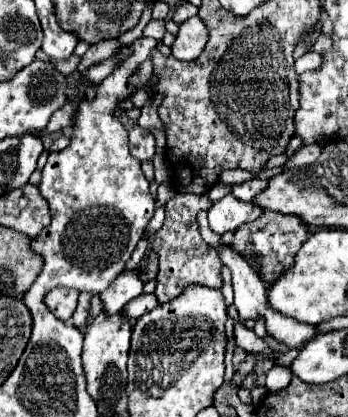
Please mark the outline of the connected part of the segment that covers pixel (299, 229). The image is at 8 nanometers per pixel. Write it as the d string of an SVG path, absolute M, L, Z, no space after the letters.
M264 210L260 218L256 218L254 222L246 222L246 226L240 226L236 230L236 236L230 242L230 246L242 256L252 256L252 254L260 256L260 266L262 266L260 274L268 282L274 282L288 266L292 266L296 250L300 250L300 246L308 238L306 232L308 232L308 228L300 222L300 218Z

